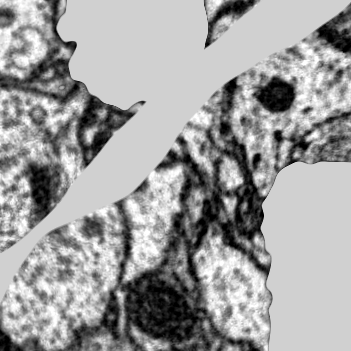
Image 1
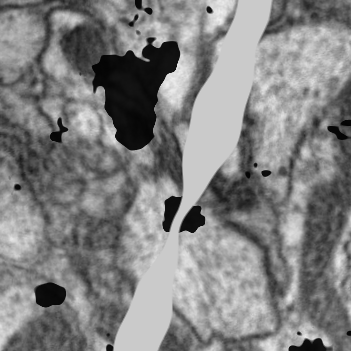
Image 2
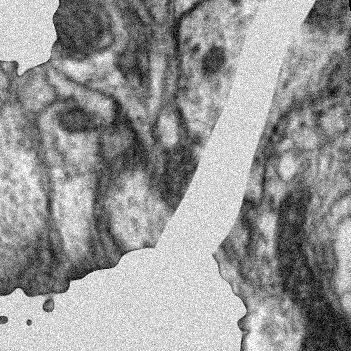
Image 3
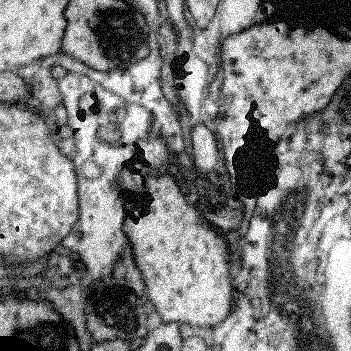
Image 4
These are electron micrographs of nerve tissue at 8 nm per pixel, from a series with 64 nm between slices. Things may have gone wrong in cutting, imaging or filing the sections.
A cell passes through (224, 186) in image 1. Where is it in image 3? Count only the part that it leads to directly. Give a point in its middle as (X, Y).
(167, 129)

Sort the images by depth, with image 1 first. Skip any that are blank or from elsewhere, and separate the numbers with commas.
1, 3, 4, 2

